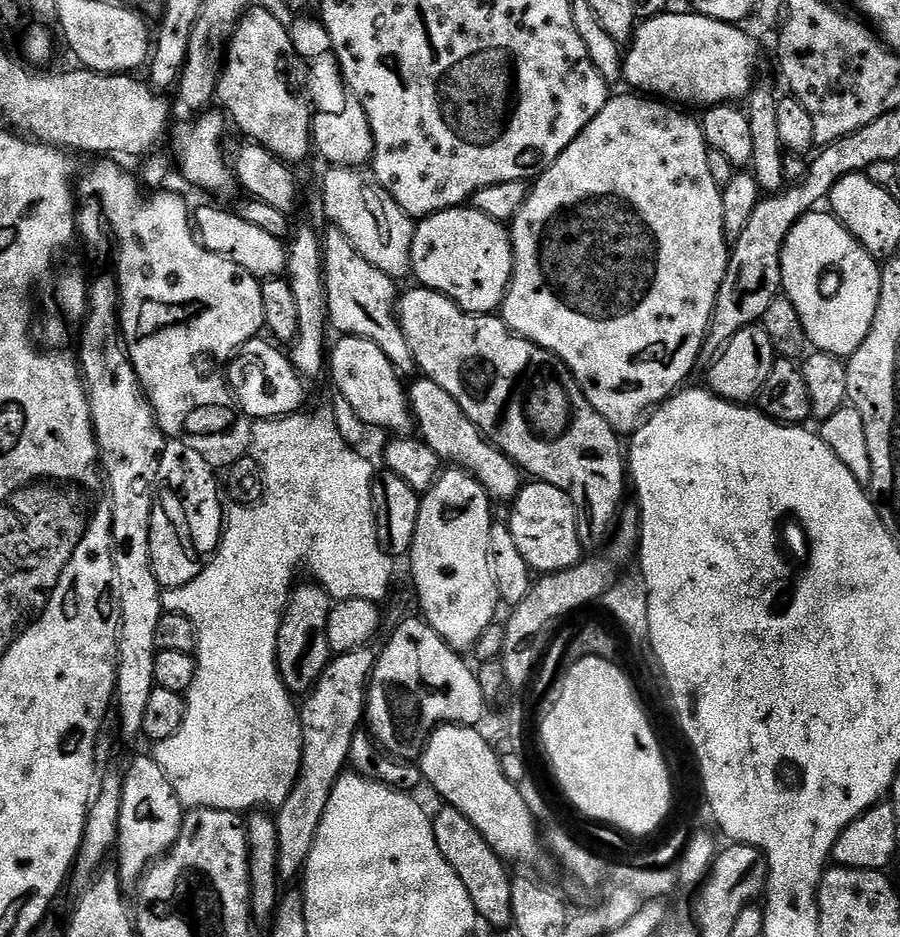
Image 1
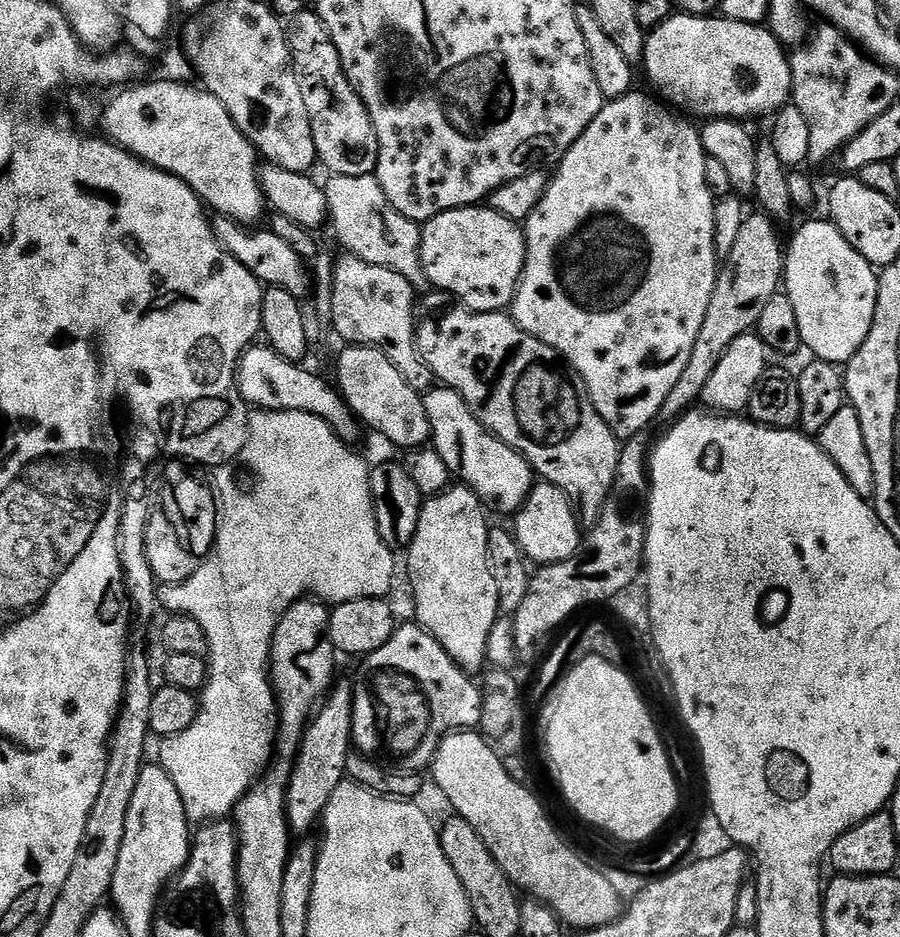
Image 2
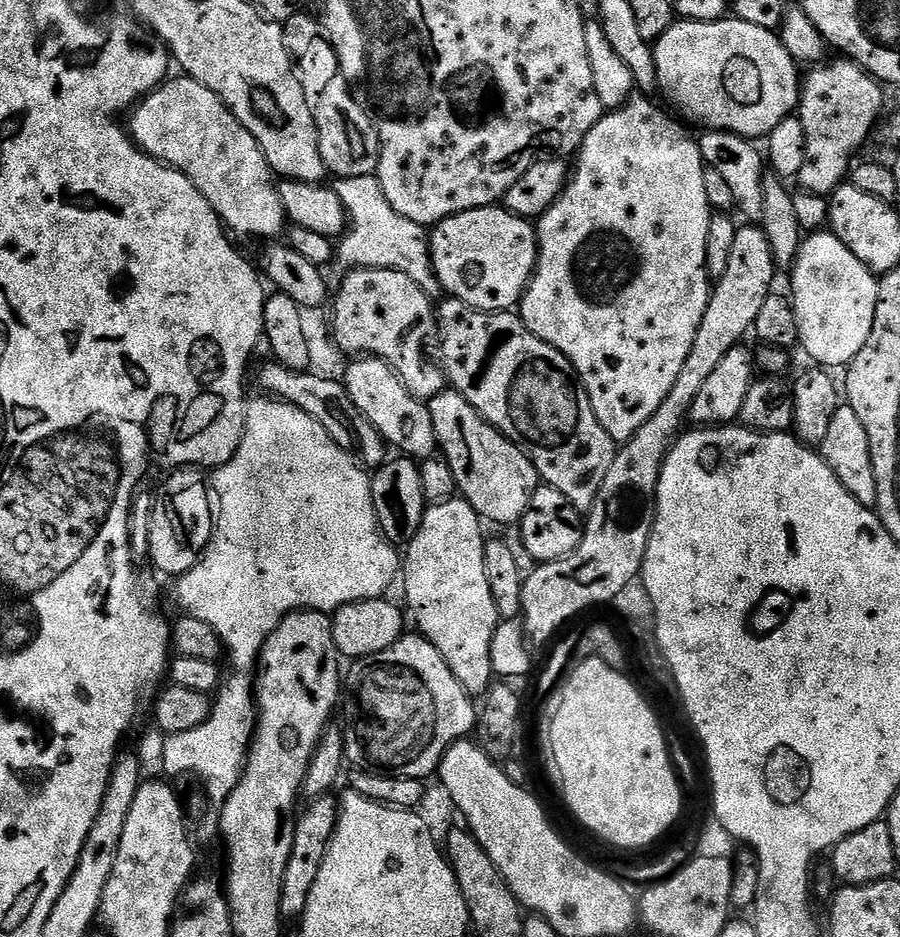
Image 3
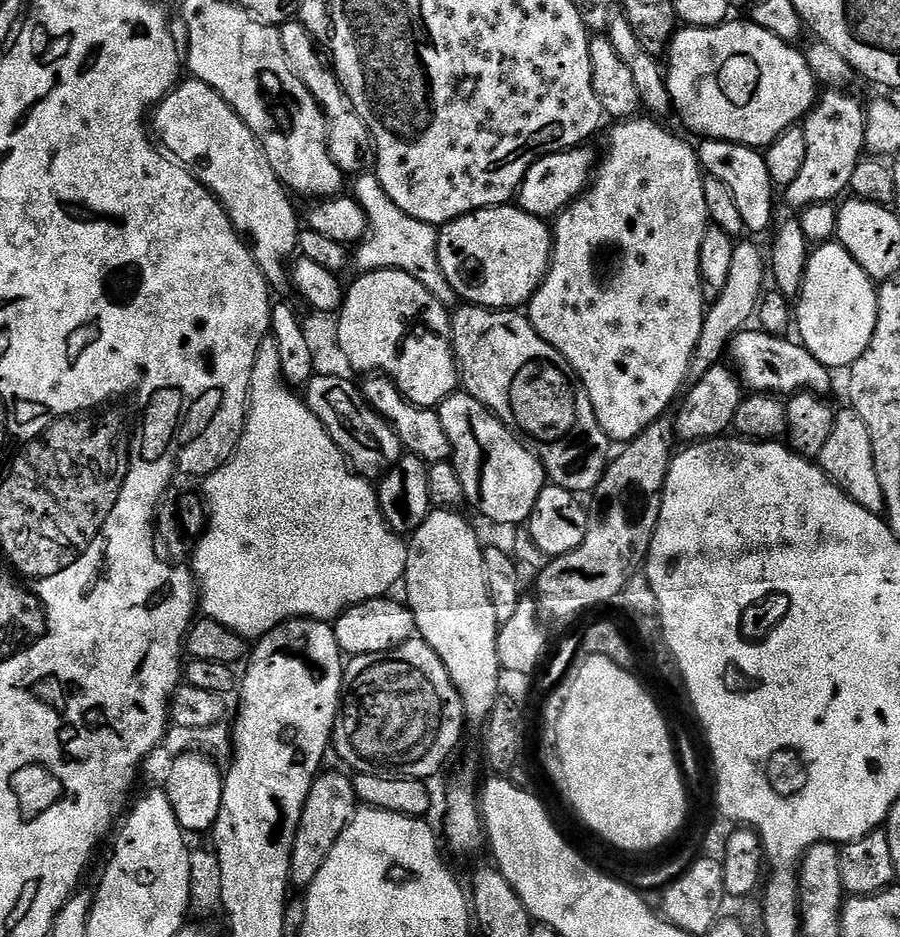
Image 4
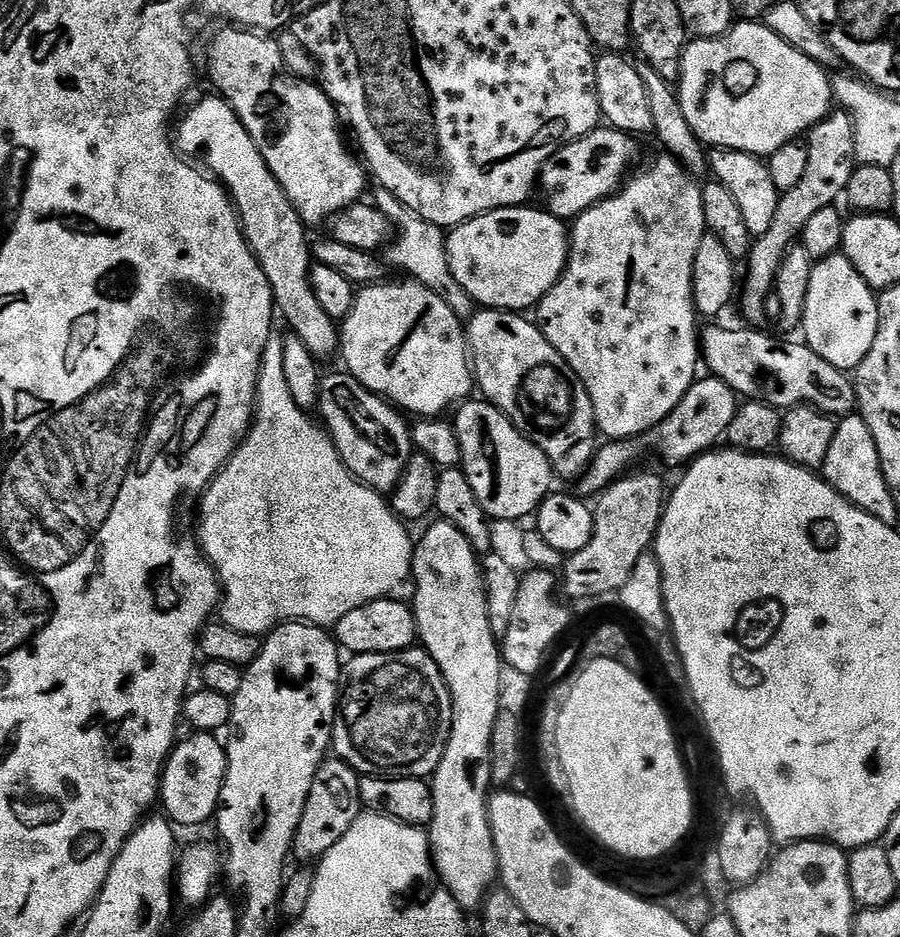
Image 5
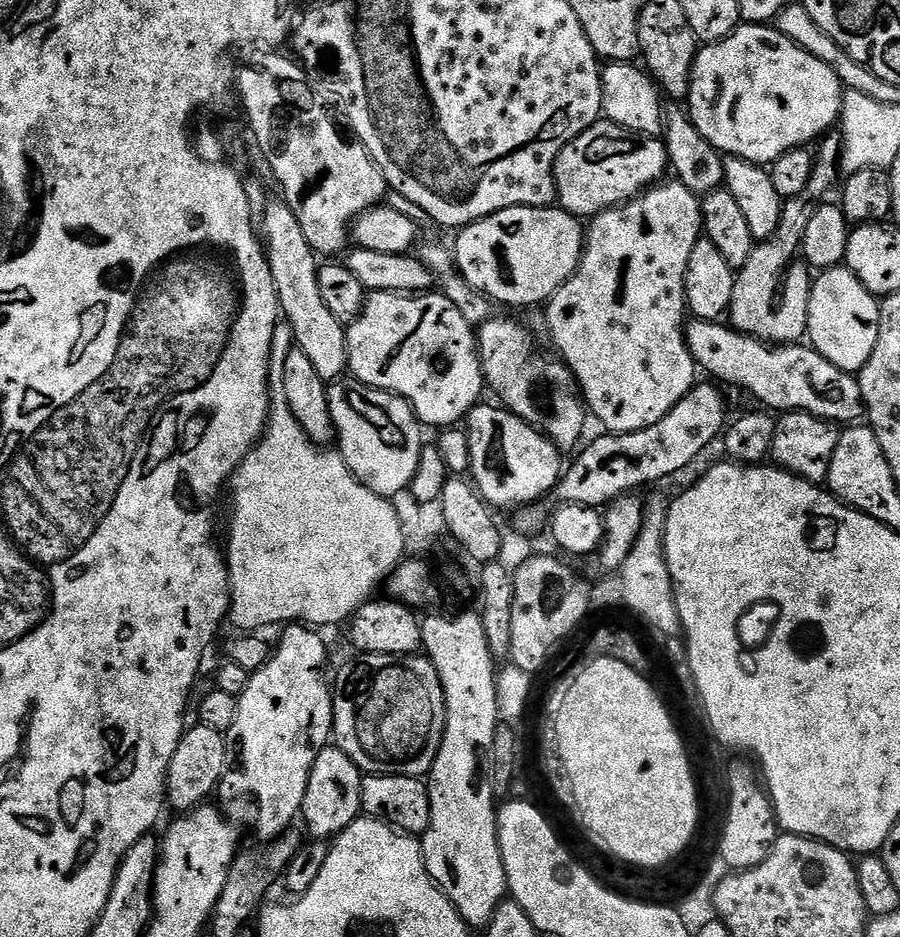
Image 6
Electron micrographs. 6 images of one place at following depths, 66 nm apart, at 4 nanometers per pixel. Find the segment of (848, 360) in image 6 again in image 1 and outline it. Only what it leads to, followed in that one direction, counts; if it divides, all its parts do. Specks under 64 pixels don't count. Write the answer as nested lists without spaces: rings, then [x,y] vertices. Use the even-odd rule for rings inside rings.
[[[813,210],[806,213],[790,230],[784,240],[782,250],[782,292],[790,302],[794,302],[794,310],[798,310],[798,318],[802,318],[802,330],[806,330],[809,345],[815,351],[829,352],[832,356],[847,358],[862,346],[866,334],[870,334],[870,326],[874,322],[874,314],[880,297],[881,265],[877,257],[871,256],[842,225],[837,222],[831,211]]]

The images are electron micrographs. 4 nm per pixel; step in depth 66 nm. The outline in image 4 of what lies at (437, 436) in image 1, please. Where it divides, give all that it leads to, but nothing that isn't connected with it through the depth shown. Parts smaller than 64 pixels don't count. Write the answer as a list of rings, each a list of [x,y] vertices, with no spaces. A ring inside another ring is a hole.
[[[457,390],[448,395],[438,406],[442,427],[450,440],[452,456],[450,463],[456,467],[458,478],[462,482],[464,499],[473,504],[482,515],[496,524],[527,525],[530,514],[534,510],[534,502],[538,502],[538,494],[546,486],[546,477],[542,462],[532,449],[509,430],[493,412],[482,406],[482,402],[474,399],[469,392]]]

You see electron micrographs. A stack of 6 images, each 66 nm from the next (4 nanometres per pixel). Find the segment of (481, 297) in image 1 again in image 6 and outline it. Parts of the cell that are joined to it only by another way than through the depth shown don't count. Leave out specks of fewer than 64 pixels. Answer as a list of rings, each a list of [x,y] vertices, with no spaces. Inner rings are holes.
[[[559,206],[547,208],[507,208],[493,216],[475,220],[467,228],[459,229],[456,240],[456,264],[459,275],[471,288],[476,288],[497,305],[509,304],[512,308],[528,308],[531,304],[543,305],[576,273],[584,254],[586,228],[577,217]]]

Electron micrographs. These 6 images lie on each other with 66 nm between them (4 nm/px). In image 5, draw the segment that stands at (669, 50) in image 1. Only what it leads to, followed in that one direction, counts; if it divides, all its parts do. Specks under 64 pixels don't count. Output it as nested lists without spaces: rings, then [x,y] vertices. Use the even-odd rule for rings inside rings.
[[[736,22],[733,23],[732,28],[725,36],[717,36],[715,40],[693,39],[688,47],[684,49],[678,91],[682,114],[686,114],[686,122],[690,122],[690,130],[694,130],[694,134],[701,144],[711,146],[713,149],[729,148],[730,150],[738,150],[761,158],[774,155],[778,150],[782,150],[782,146],[789,144],[791,140],[800,140],[815,124],[825,120],[834,108],[832,81],[829,73],[810,58],[806,58],[806,54],[798,54],[798,50],[794,50],[794,46],[790,46],[785,40],[778,38],[778,34],[771,32],[763,22]]]

